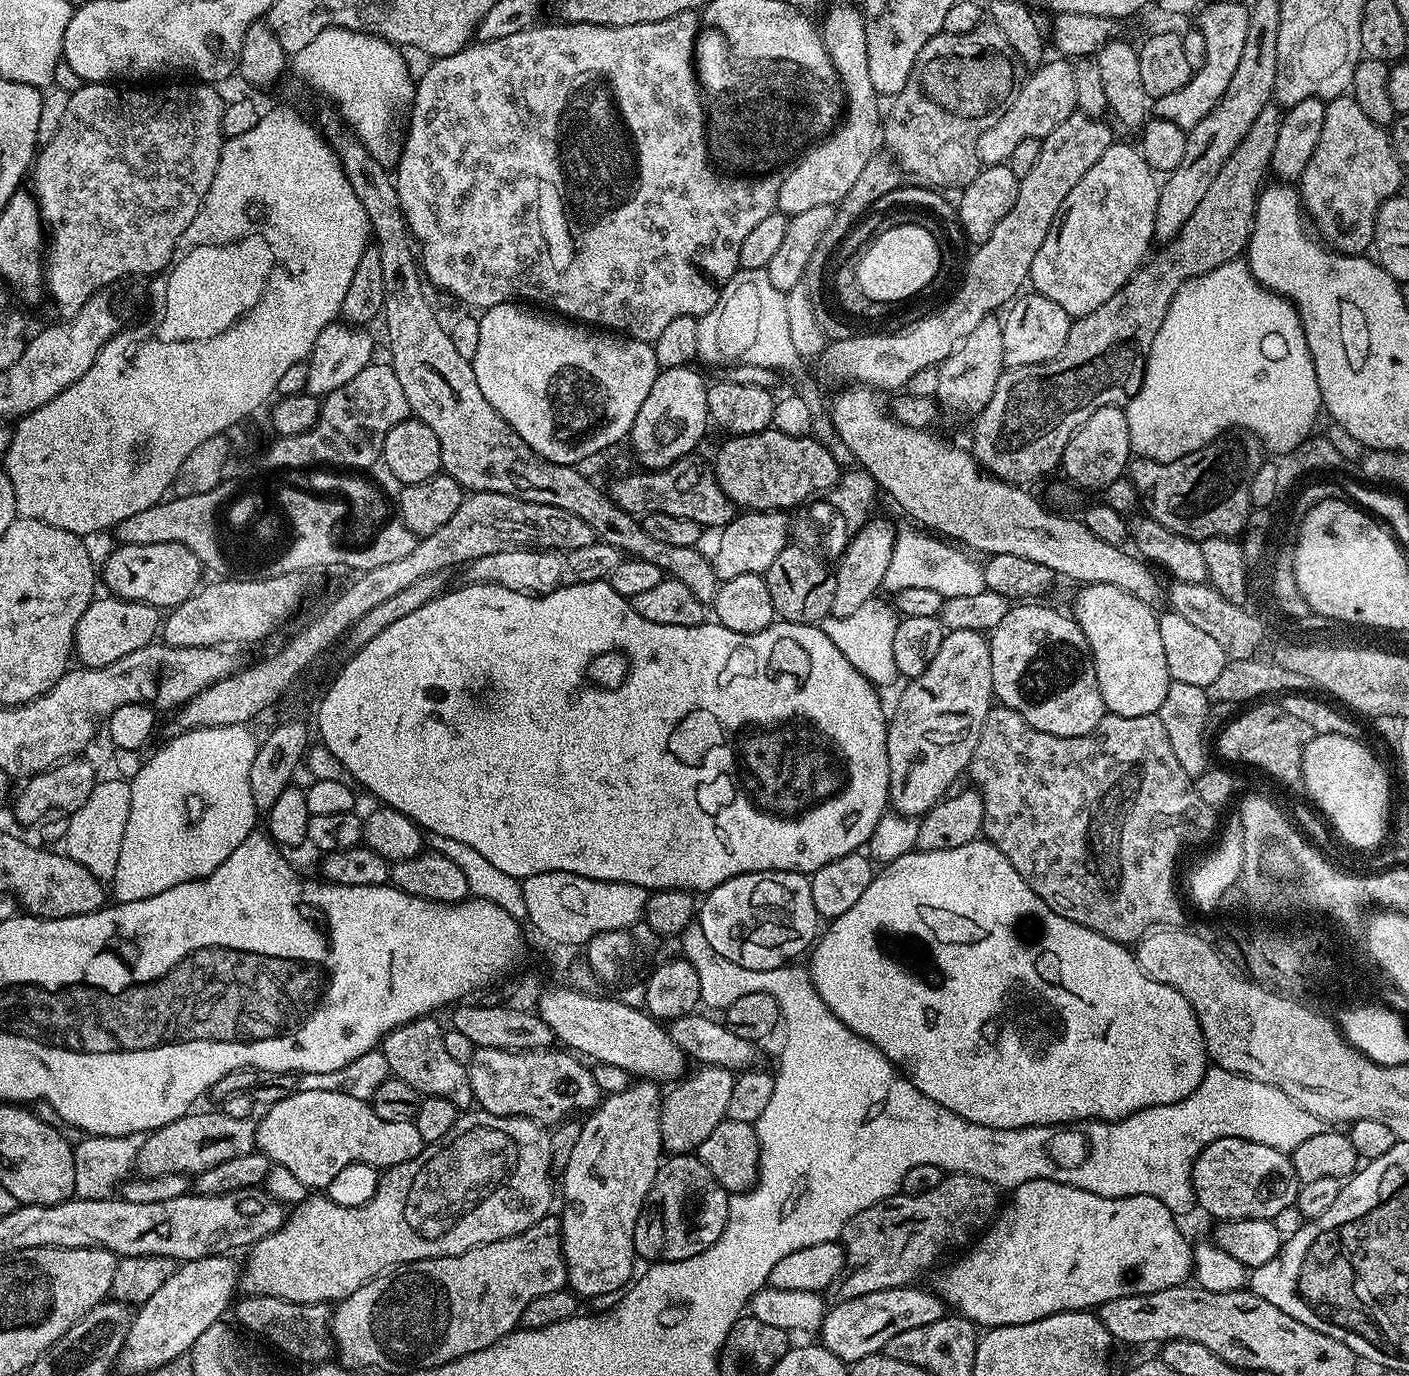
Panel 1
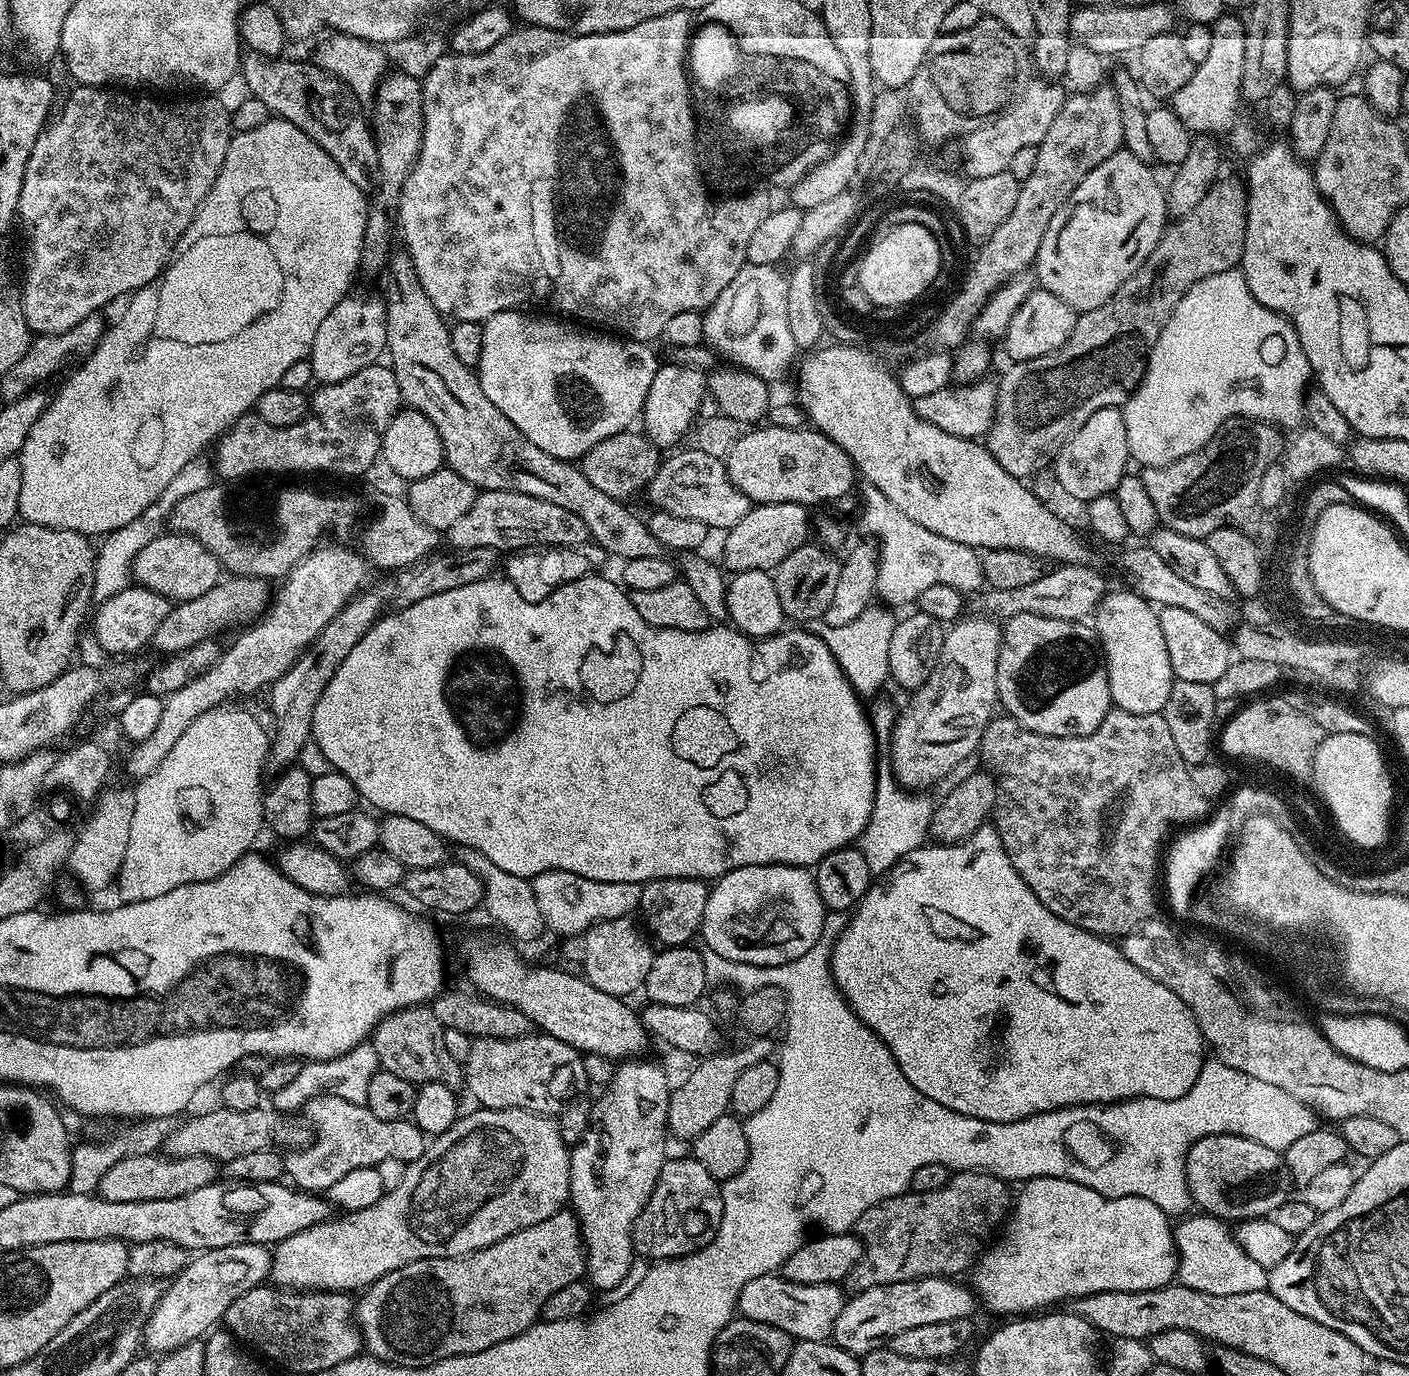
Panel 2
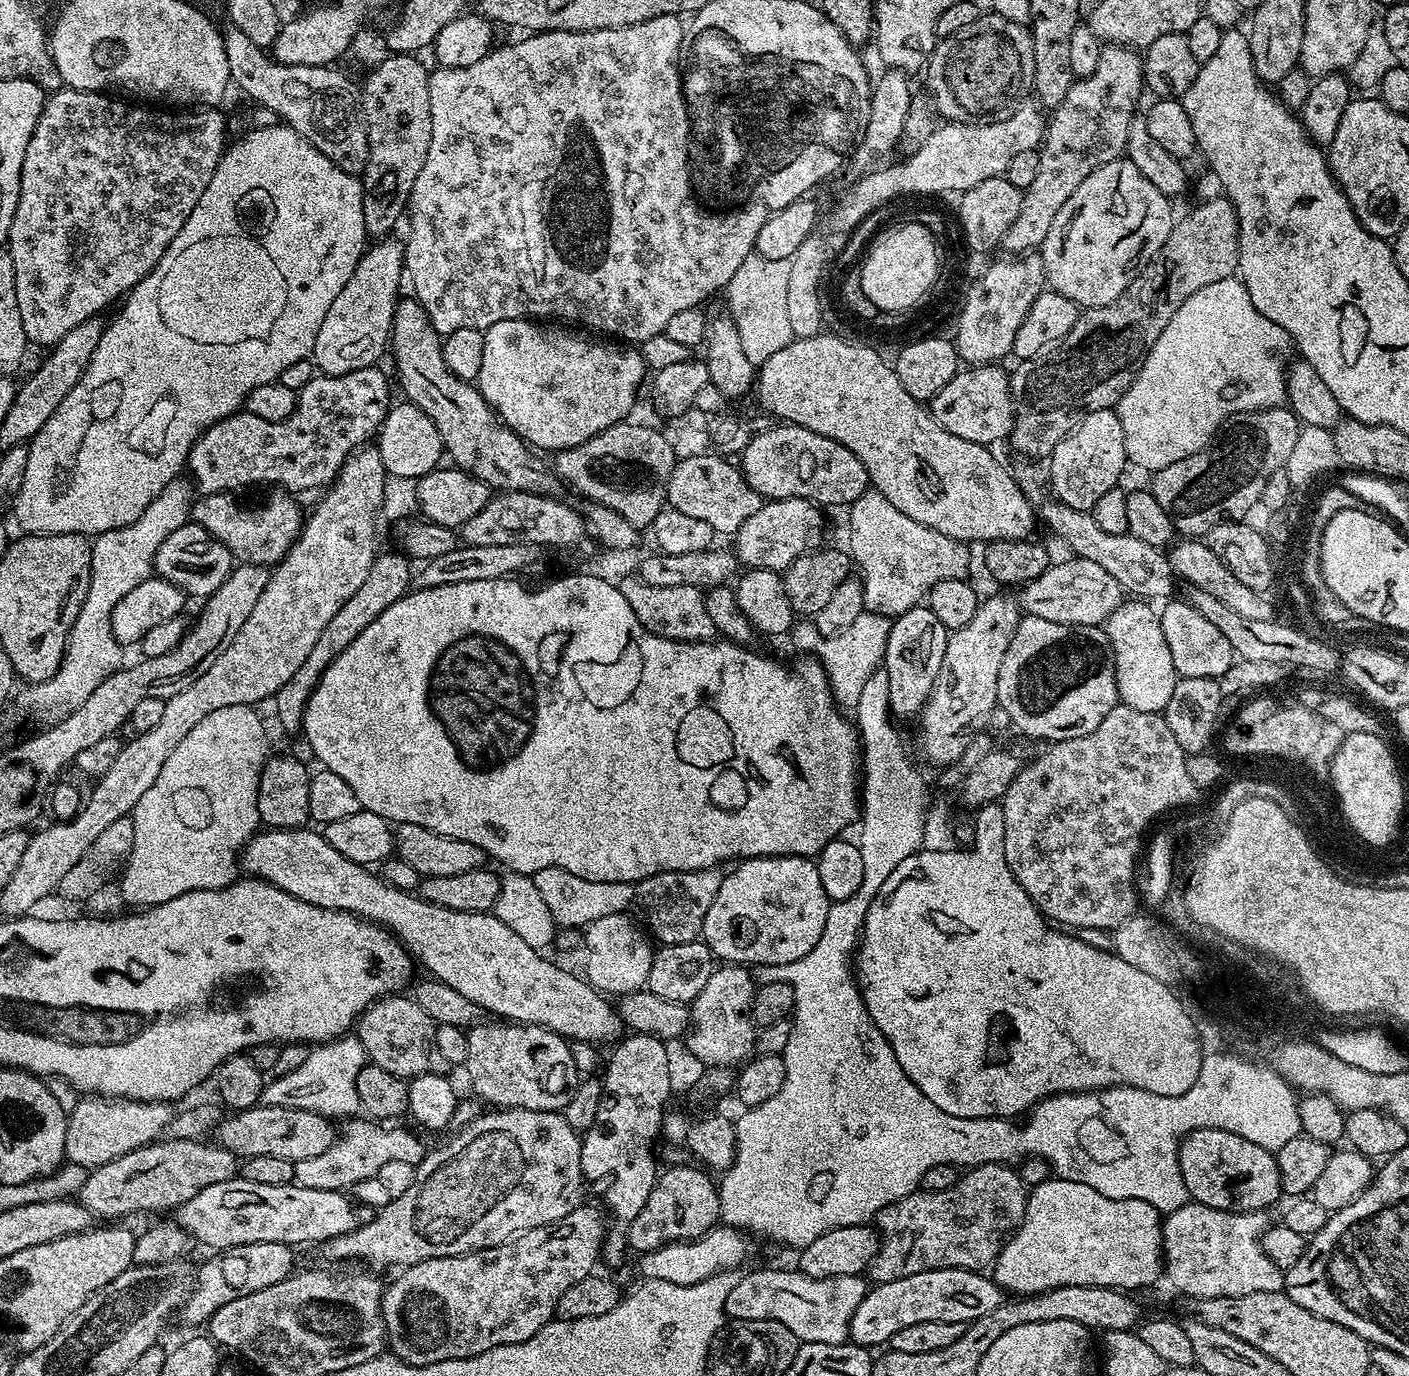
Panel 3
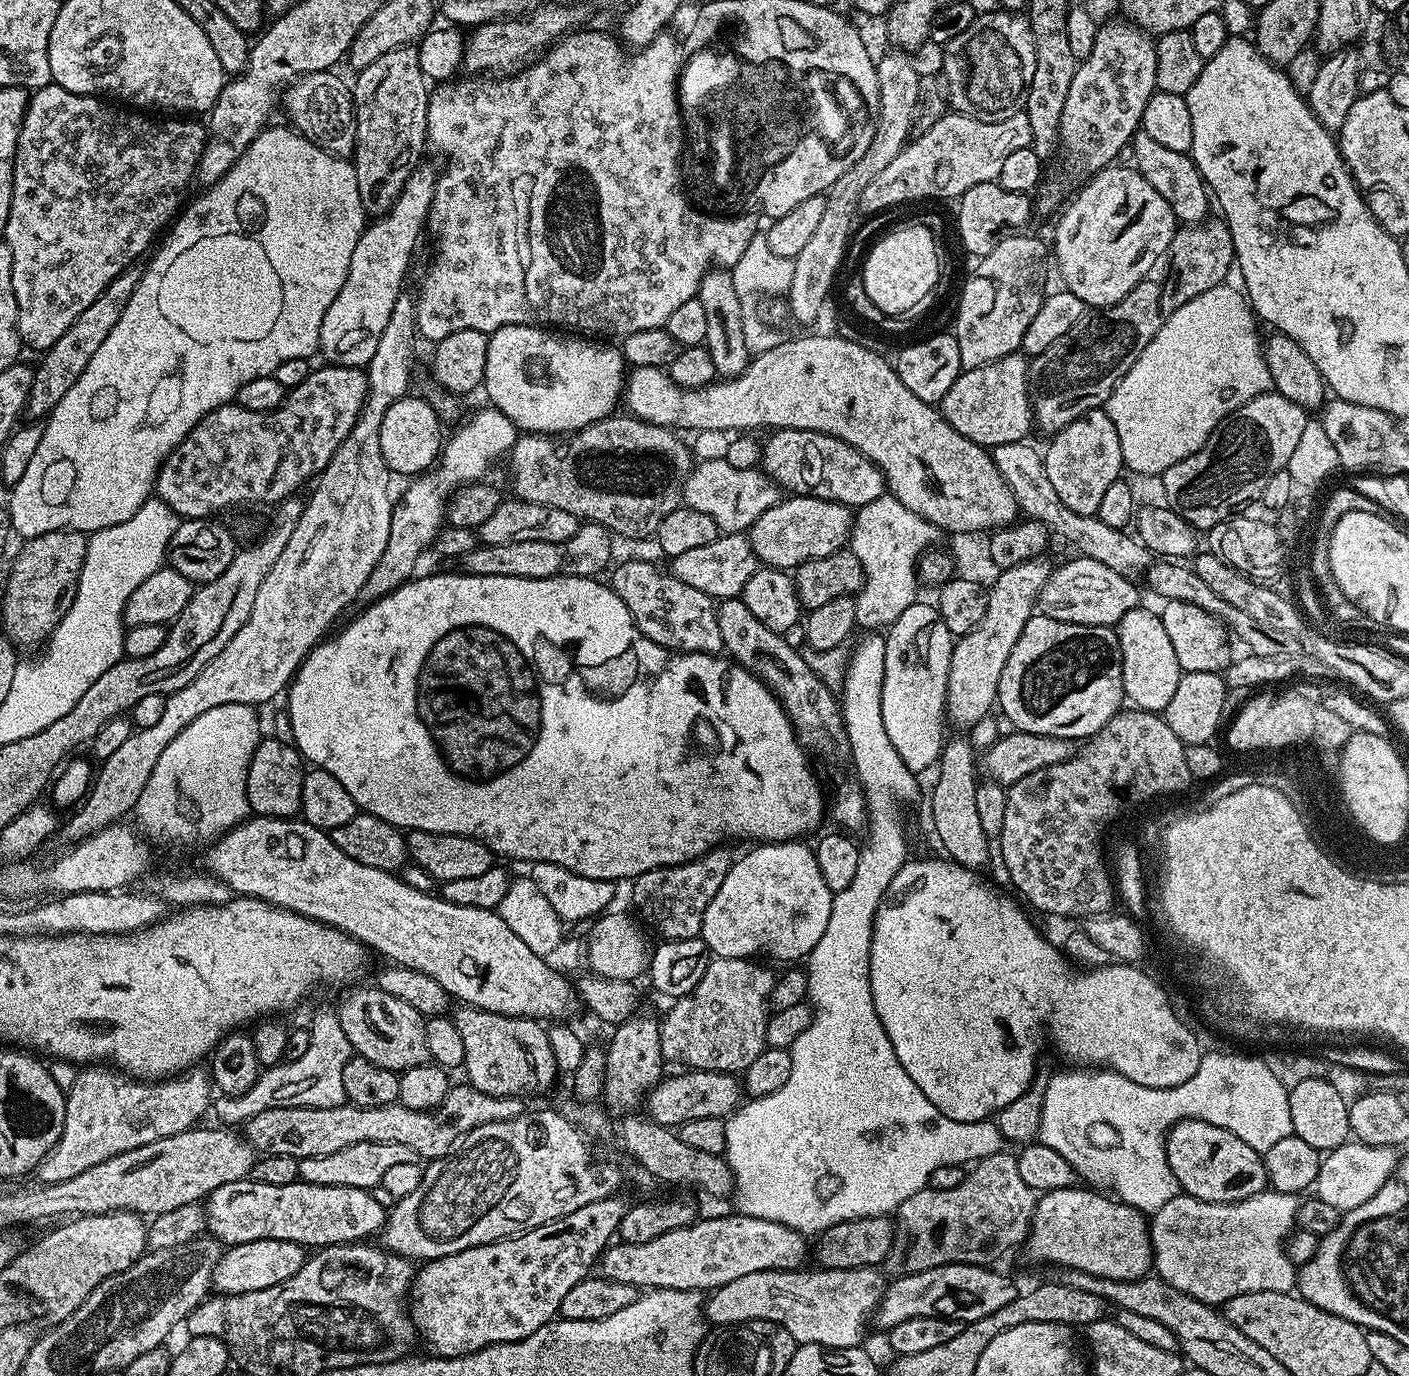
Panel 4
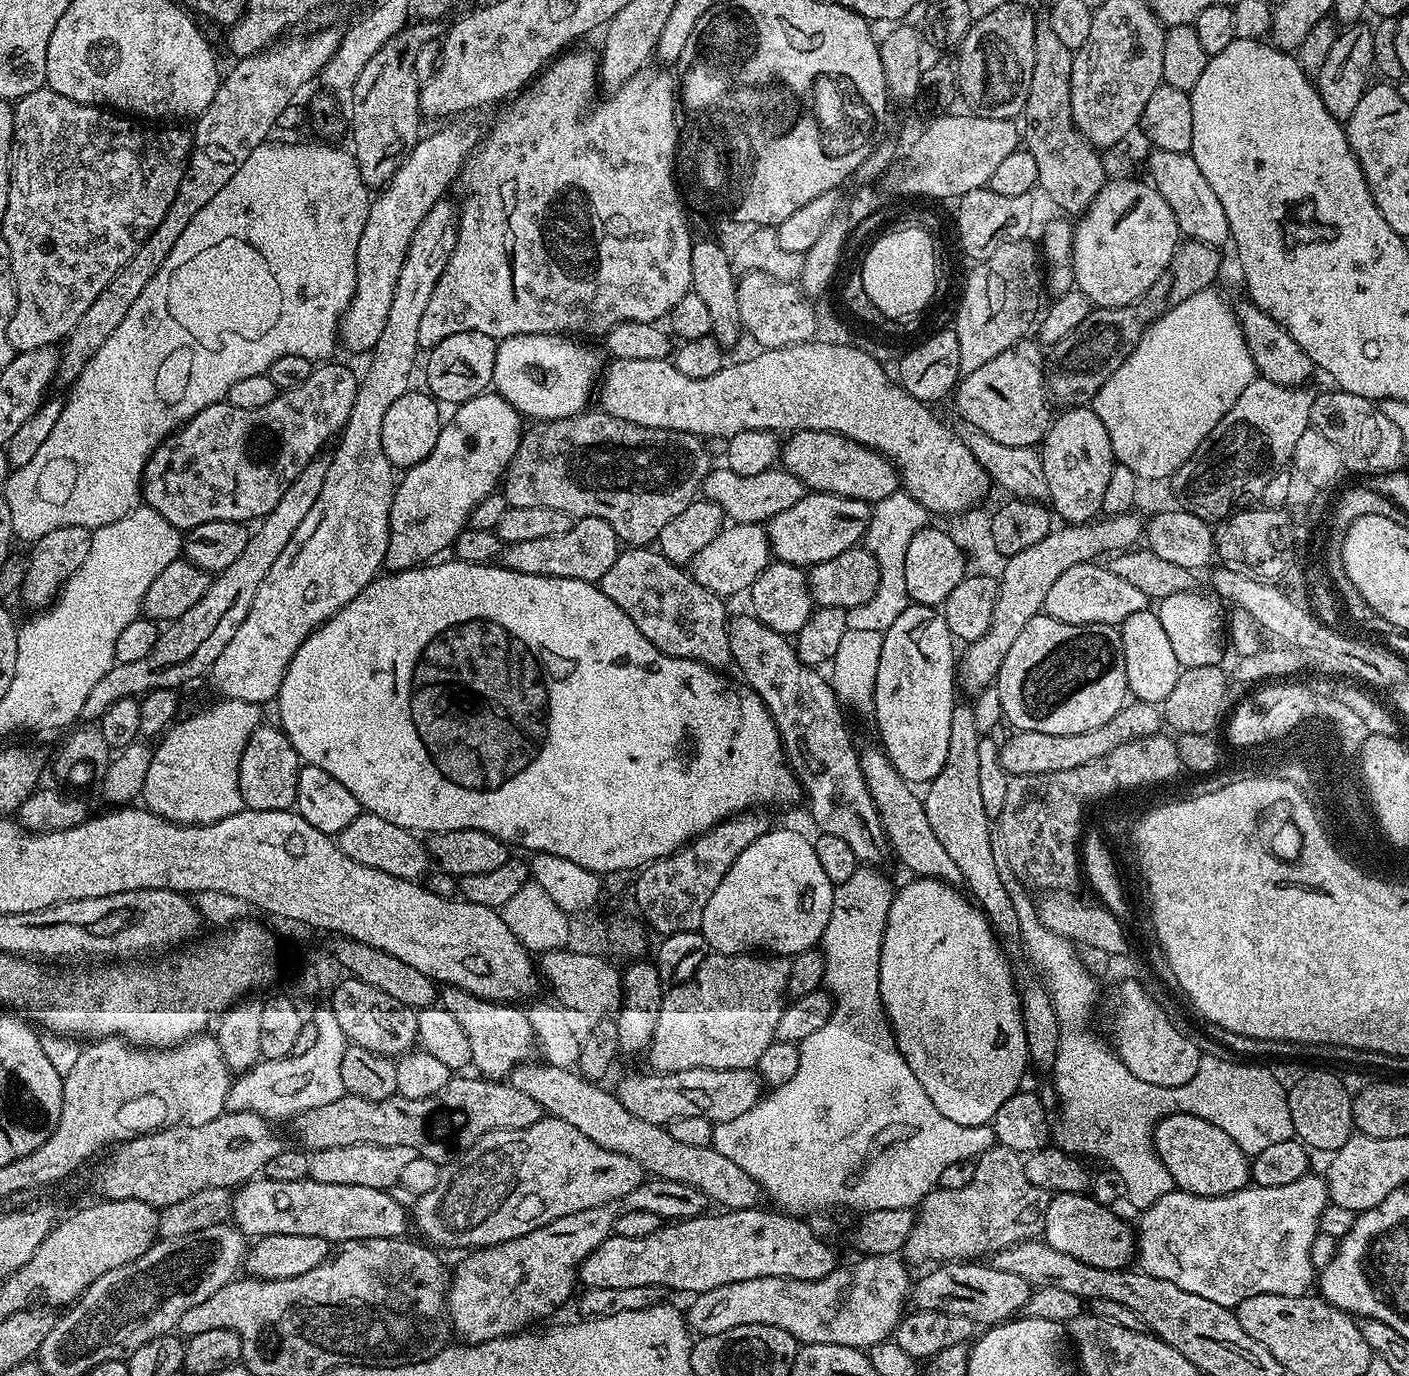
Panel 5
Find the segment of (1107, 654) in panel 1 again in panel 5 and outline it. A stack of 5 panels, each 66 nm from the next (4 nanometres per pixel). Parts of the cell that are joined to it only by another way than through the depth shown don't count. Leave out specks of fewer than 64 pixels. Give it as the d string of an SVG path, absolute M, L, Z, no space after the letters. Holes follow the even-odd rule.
M1145 610L1138 614L1130 614L1124 623L1119 625L1122 646L1126 650L1126 674L1128 678L1128 691L1136 700L1144 700L1147 704L1163 705L1164 699L1174 690L1182 671L1177 655L1170 646L1170 637L1162 628L1162 622L1156 617L1155 611Z

